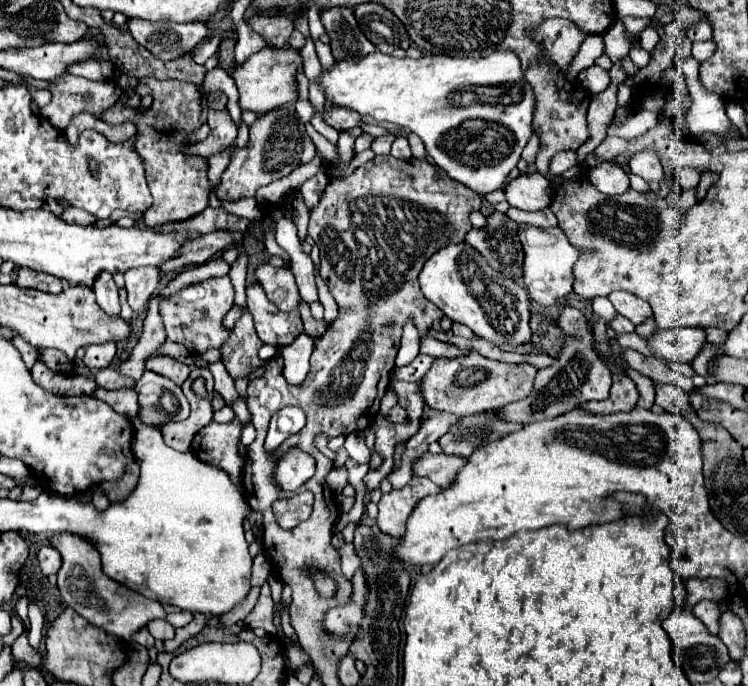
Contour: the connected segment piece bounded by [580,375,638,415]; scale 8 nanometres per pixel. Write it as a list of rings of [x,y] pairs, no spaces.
[[[616,375],[612,379],[612,389],[610,397],[606,401],[592,401],[586,405],[580,405],[580,409],[596,413],[596,415],[610,415],[610,413],[620,413],[620,411],[632,411],[638,401],[638,389],[632,379],[626,375]]]

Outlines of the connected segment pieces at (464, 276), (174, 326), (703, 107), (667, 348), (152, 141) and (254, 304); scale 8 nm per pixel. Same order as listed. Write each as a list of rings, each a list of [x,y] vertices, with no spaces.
[[[468,243],[442,247],[426,261],[418,279],[424,297],[442,309],[450,321],[470,327],[478,339],[498,347],[516,347],[530,341],[528,291],[522,283],[496,273]]]
[[[228,275],[188,285],[180,293],[162,299],[160,315],[168,339],[182,343],[190,351],[190,355],[202,355],[208,349],[218,349],[228,339],[228,331],[222,327],[222,319],[232,309],[232,303],[234,303],[234,287]]]
[[[676,53],[673,65],[686,75],[686,85],[688,85],[688,91],[692,95],[692,105],[690,105],[690,111],[688,111],[688,129],[694,135],[730,133],[732,123],[730,123],[730,119],[726,115],[724,101],[718,95],[708,93],[702,87],[702,83],[698,81],[700,63],[692,55],[680,59]]]
[[[680,327],[672,331],[654,333],[648,341],[654,355],[670,361],[692,363],[700,353],[700,345],[706,343],[706,331],[702,327]]]
[[[154,77],[138,79],[138,93],[150,93],[154,97],[150,109],[136,111],[116,101],[98,119],[110,125],[120,125],[124,121],[132,121],[138,125],[136,151],[144,159],[148,187],[154,197],[152,207],[144,213],[144,223],[148,227],[156,227],[164,223],[192,219],[200,211],[204,211],[204,207],[208,207],[210,181],[206,177],[206,159],[196,155],[182,155],[180,149],[188,145],[188,133],[206,123],[208,93],[194,83],[184,83],[176,79],[160,81]]]
[[[254,283],[246,289],[248,295],[248,307],[254,317],[256,333],[262,343],[284,347],[290,345],[302,331],[302,319],[298,311],[284,313],[272,305],[262,289],[260,283]]]

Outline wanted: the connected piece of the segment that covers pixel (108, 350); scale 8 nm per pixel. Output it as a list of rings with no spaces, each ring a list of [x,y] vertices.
[[[108,341],[104,345],[88,345],[84,363],[88,369],[104,369],[112,363],[114,355],[116,355],[116,343],[112,343],[112,341]]]

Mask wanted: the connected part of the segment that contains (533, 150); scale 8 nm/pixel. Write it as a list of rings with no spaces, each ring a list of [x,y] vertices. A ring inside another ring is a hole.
[[[532,135],[530,141],[528,141],[528,145],[522,151],[522,159],[526,163],[532,163],[536,159],[536,153],[538,153],[538,135]]]

